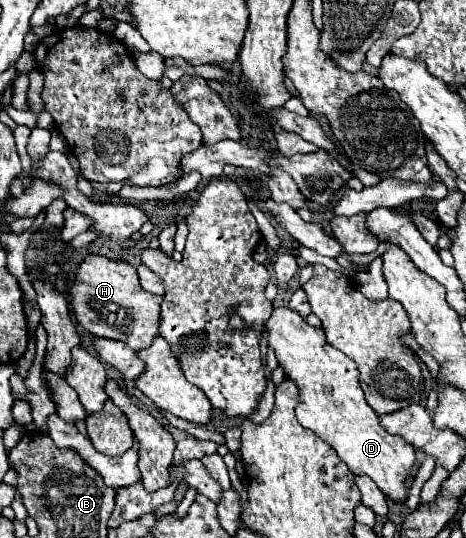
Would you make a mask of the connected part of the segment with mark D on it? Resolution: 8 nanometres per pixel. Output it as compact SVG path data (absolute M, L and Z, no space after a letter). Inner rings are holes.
M273 307L261 333L269 349L275 351L285 377L299 387L299 405L295 407L297 421L331 443L353 473L369 475L387 497L403 503L407 499L403 479L417 471L415 449L403 437L387 433L379 425L377 413L369 407L357 383L357 365L327 343L321 327L309 325L291 307Z

